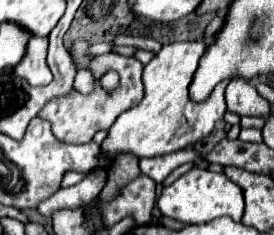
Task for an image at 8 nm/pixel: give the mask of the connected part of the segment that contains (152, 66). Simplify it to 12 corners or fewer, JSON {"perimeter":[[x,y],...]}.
{"perimeter":[[203,41],[145,65],[143,101],[121,113],[101,163],[167,155],[203,141],[227,113],[219,83],[189,99]]}

